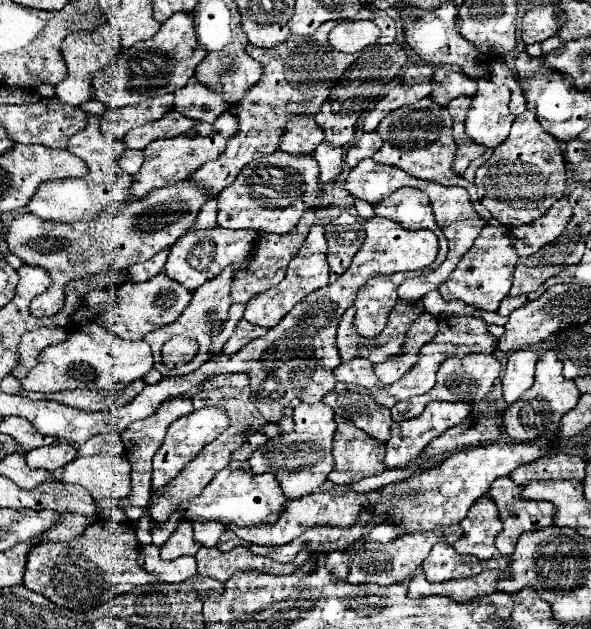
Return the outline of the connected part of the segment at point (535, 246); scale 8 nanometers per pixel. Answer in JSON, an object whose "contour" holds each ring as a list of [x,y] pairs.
{"contour":[[[563,197],[547,211],[547,215],[543,215],[543,219],[537,219],[527,227],[517,227],[517,231],[511,231],[511,243],[515,243],[515,249],[521,257],[535,255],[545,245],[557,241],[557,237],[571,221],[571,215],[573,209],[569,201]]]}

